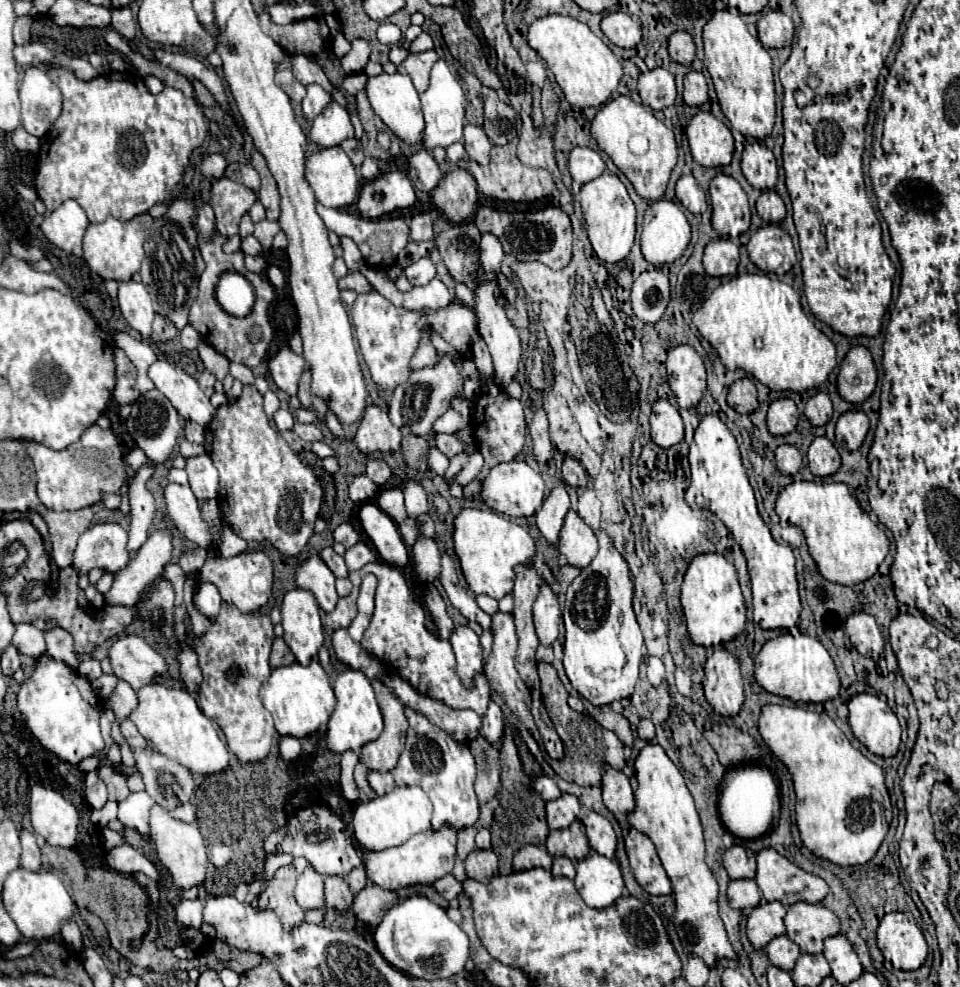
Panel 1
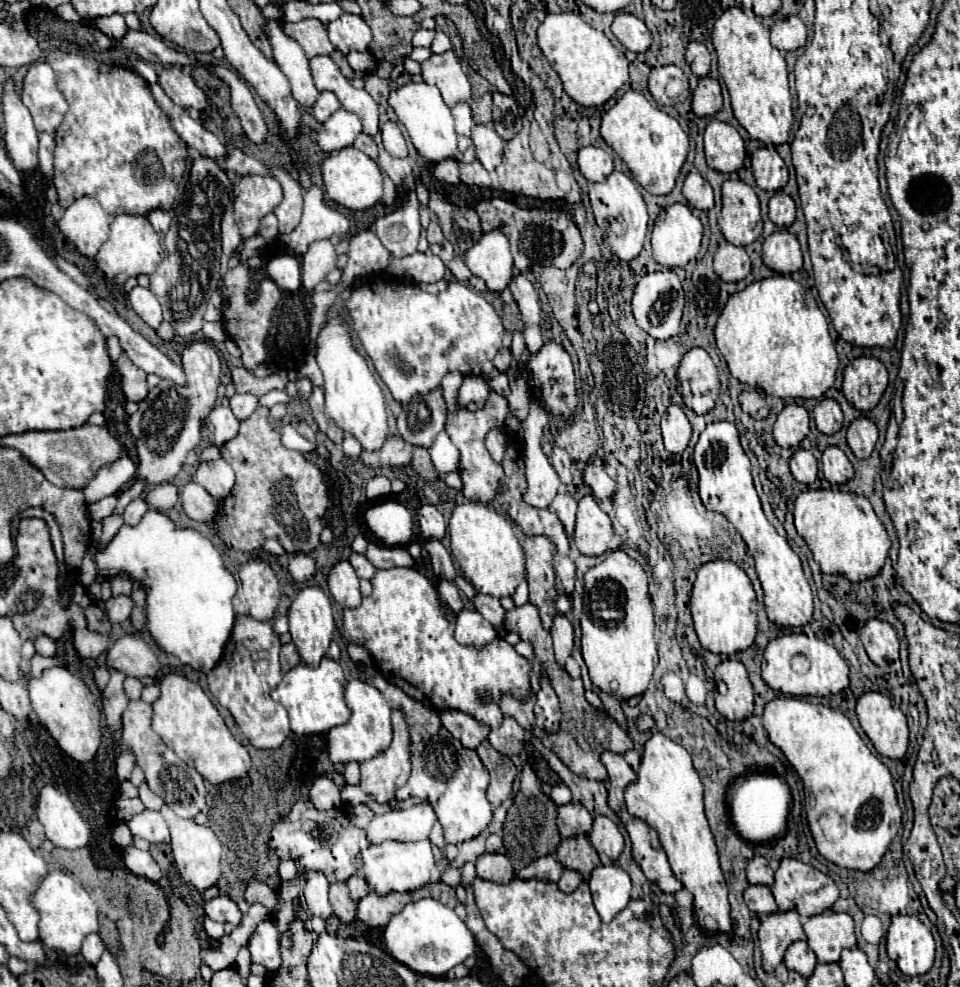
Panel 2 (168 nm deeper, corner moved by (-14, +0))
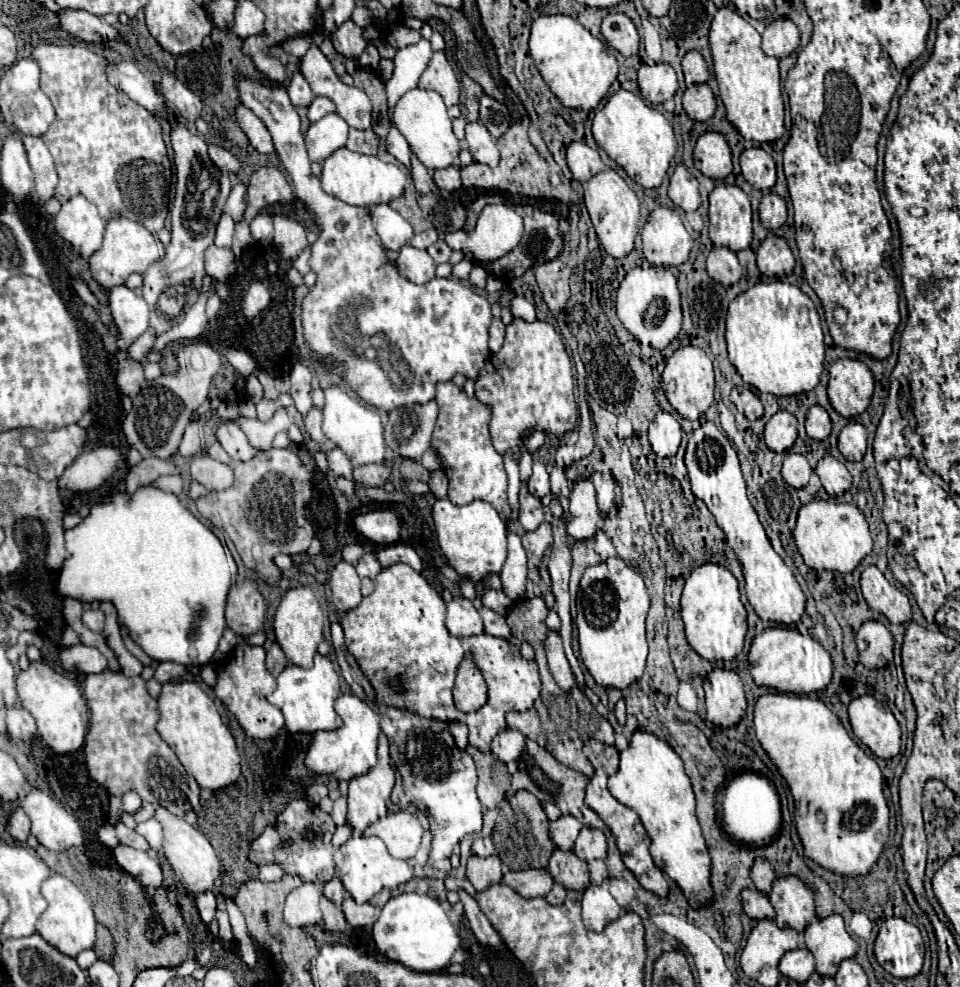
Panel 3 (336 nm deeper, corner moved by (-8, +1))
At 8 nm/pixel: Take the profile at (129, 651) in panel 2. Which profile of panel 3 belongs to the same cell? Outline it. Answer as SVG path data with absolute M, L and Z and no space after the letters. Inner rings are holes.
M74 645L64 649L60 655L60 663L68 671L82 671L82 673L102 673L108 669L108 659L94 647Z

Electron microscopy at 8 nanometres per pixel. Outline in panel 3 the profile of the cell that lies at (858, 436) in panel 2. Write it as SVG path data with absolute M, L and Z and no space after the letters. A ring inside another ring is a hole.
M852 421L842 429L838 437L838 449L848 461L862 461L866 453L866 439L868 439L866 427L862 423Z

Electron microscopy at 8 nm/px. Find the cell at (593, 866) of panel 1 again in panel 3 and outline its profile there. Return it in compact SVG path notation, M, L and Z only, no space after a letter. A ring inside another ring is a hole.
M604 879L600 885L590 885L584 889L582 899L582 919L590 931L602 931L610 921L620 915L620 905L610 895L610 879Z

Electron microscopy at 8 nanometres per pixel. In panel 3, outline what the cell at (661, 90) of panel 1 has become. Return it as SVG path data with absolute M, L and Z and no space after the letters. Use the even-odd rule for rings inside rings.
M668 63L642 65L638 69L638 85L640 85L642 97L652 105L672 99L678 89L676 73Z

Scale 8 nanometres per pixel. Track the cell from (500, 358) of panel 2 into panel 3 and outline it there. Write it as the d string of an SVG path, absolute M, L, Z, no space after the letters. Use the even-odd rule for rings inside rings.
M494 319L490 325L490 351L496 353L500 351L504 343L504 323L500 319Z

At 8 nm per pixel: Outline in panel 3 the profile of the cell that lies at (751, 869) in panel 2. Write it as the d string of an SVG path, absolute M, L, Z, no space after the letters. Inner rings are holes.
M756 857L756 859L754 859L754 865L752 865L752 869L750 869L750 877L752 877L756 889L768 895L770 889L772 889L772 881L774 881L776 875L774 875L772 865L770 865L766 859Z

